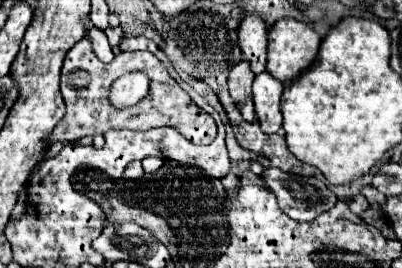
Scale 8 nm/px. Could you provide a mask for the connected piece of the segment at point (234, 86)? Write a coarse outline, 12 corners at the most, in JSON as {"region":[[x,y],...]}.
{"region":[[246,60],[228,76],[230,96],[246,122],[254,122],[252,80]]}

